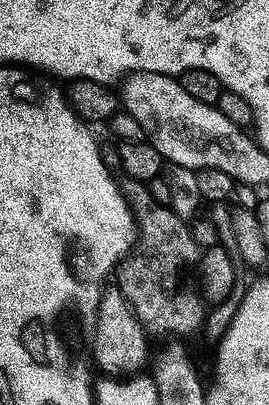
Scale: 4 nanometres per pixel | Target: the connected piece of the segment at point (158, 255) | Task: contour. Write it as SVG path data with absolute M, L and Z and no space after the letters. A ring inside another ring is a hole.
M123 177L120 182L124 200L134 213L136 227L136 249L125 262L121 263L116 274L116 286L121 290L132 312L138 318L147 335L171 334L174 340L186 340L189 334L198 334L203 329L208 313L207 303L204 301L199 287L186 286L195 281L198 267L202 261L203 251L200 250L193 239L191 223L180 220L176 212L164 204L159 204L156 196L152 196L149 185L137 182L131 178Z

